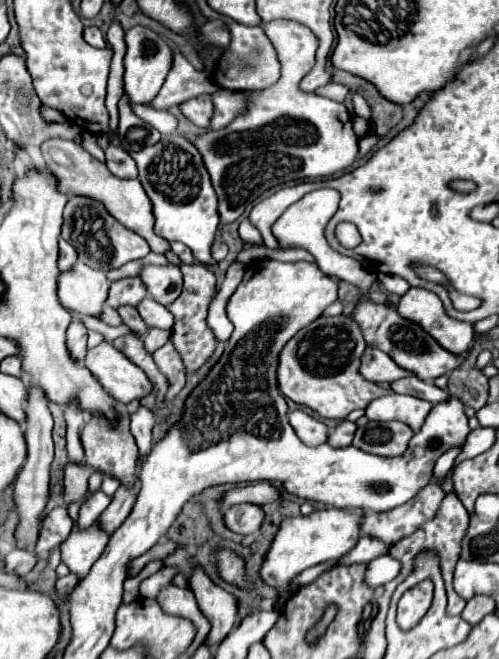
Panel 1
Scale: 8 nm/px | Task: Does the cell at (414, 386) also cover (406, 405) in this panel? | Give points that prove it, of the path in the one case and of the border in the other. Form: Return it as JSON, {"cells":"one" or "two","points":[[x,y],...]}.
{"cells":"two","points":[[393,393],[415,396],[416,398],[421,398],[422,400],[431,402],[433,405]]}

